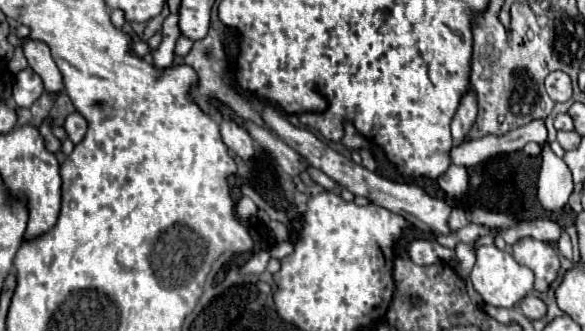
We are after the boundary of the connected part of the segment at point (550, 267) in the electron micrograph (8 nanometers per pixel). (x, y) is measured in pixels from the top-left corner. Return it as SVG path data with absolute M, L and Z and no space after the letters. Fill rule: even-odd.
M520 238L514 244L514 260L534 272L536 290L546 290L554 282L560 268L556 250L550 244L534 238Z

